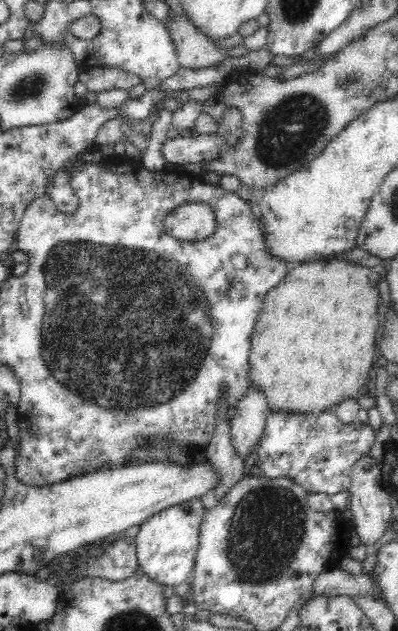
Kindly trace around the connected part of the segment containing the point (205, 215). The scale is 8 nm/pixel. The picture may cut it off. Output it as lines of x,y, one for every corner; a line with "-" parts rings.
194,201
176,207
163,221
164,232
182,241
210,237
216,227
216,216
209,205

